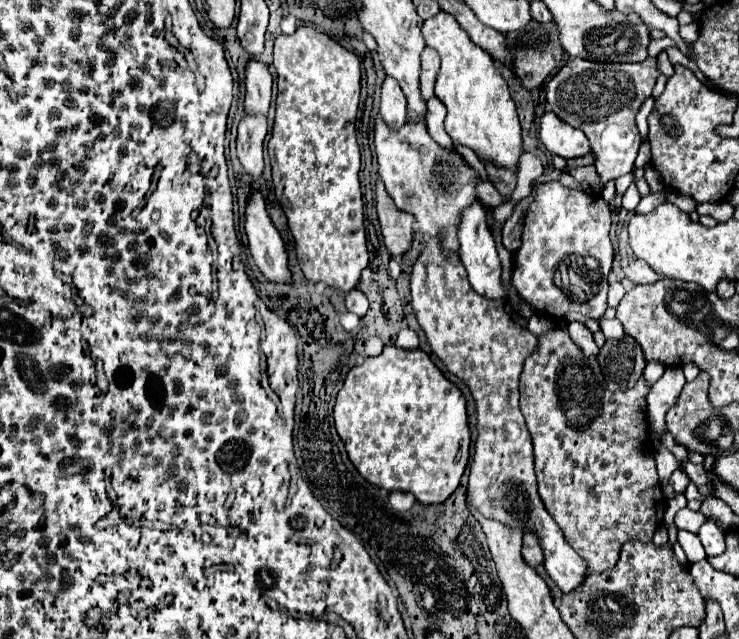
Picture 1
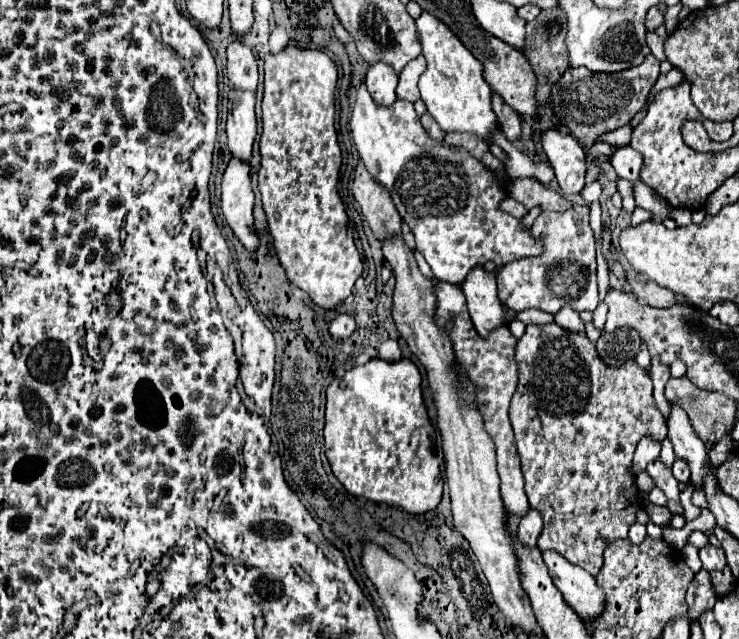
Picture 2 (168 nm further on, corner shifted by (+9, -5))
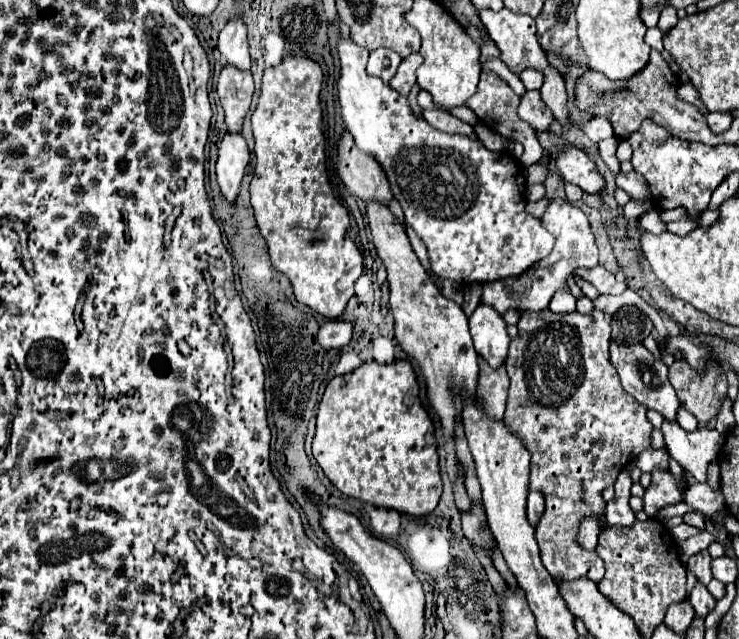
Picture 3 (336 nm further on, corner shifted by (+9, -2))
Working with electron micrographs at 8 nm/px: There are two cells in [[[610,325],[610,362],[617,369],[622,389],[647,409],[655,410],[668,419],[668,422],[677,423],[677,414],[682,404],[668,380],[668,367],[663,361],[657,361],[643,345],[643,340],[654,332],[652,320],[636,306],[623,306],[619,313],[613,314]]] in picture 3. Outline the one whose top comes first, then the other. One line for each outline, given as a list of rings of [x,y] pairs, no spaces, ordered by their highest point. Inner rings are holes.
[[[623,306],[619,313],[610,319],[612,343],[632,347],[642,344],[653,334],[653,322],[636,306]]]
[[[611,342],[610,362],[613,362],[614,369],[617,369],[618,378],[621,379],[622,389],[625,390],[625,393],[631,394],[647,409],[661,414],[664,419],[668,419],[668,422],[677,423],[677,414],[682,404],[668,380],[668,367],[663,361],[657,361],[643,343],[627,347]]]

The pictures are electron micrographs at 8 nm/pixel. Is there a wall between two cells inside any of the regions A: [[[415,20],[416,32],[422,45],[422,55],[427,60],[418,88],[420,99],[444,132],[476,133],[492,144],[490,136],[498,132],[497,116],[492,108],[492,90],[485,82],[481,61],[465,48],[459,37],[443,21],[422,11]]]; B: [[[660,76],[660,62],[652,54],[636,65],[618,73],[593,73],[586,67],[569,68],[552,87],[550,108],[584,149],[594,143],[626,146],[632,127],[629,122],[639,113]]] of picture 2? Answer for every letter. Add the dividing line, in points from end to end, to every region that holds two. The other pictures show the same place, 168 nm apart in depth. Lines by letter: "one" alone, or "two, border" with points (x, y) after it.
A: one
B: two, border (628, 124), (602, 133), (597, 140)

